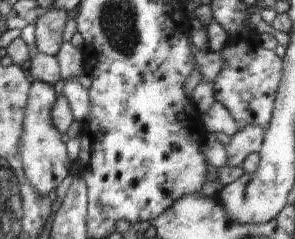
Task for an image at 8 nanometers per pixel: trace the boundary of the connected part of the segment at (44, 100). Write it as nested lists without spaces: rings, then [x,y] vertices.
[[[40,80],[32,82],[28,92],[28,102],[26,102],[26,114],[22,122],[22,138],[20,138],[18,154],[20,154],[24,174],[38,196],[46,196],[52,190],[56,190],[71,169],[72,161],[68,157],[66,144],[60,139],[61,132],[52,124],[51,112],[55,100],[56,92],[53,86]]]

